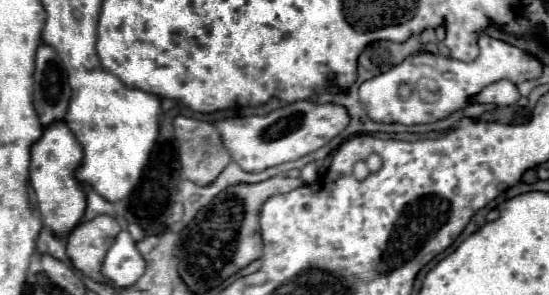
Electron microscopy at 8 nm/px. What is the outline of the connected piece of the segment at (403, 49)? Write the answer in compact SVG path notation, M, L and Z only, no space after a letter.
M413 35L405 43L393 43L393 41L375 41L365 47L365 51L359 55L359 63L371 71L373 75L385 73L391 67L399 65L403 59L407 59L413 53L421 51L419 37Z

